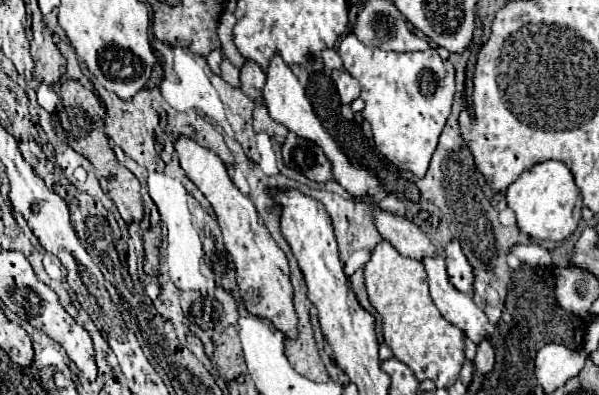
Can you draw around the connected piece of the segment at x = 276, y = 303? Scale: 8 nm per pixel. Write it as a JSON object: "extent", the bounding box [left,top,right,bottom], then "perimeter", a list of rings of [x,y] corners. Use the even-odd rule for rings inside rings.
{"extent":[175,137,297,341],"perimeter":[[[179,137],[175,143],[175,149],[179,153],[181,167],[189,175],[189,179],[199,187],[199,191],[207,197],[207,201],[213,205],[213,211],[217,215],[217,221],[223,231],[223,241],[227,251],[233,257],[235,271],[237,271],[237,285],[239,295],[243,299],[245,309],[251,315],[257,315],[261,319],[271,321],[285,339],[293,341],[297,339],[297,313],[293,305],[293,285],[291,285],[291,269],[287,255],[279,249],[279,245],[273,241],[271,233],[263,223],[259,223],[259,215],[255,211],[255,205],[251,199],[247,199],[229,179],[225,165],[221,159],[195,143],[189,137]]]}

